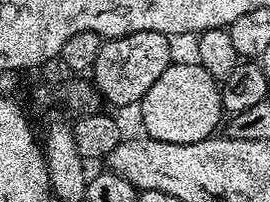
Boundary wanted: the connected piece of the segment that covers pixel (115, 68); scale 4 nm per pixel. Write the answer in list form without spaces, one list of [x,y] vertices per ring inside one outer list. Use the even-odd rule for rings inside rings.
[[[131,32],[131,36],[102,41],[91,71],[91,82],[98,95],[113,106],[136,107],[147,88],[151,88],[174,61],[173,46],[169,42],[172,42],[170,35],[163,32]]]

